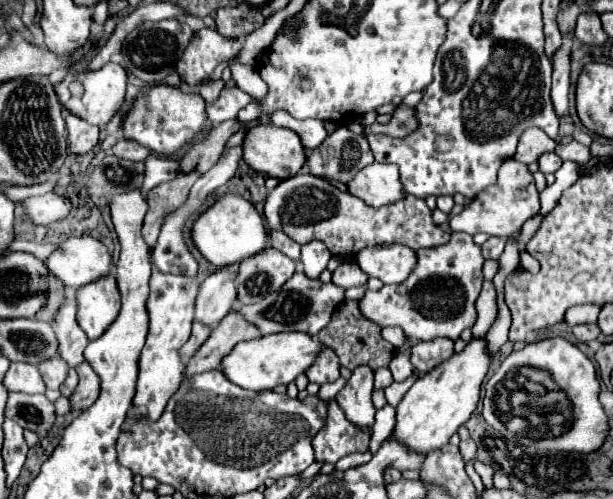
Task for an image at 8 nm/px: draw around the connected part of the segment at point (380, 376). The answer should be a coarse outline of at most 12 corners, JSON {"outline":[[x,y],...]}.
{"outline":[[387,367],[375,371],[375,389],[385,389],[393,383]]}

